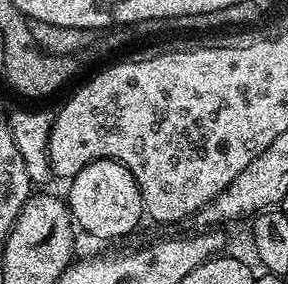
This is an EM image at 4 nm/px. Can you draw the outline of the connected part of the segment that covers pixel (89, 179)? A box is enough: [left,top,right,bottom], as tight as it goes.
[64,159,144,239]

